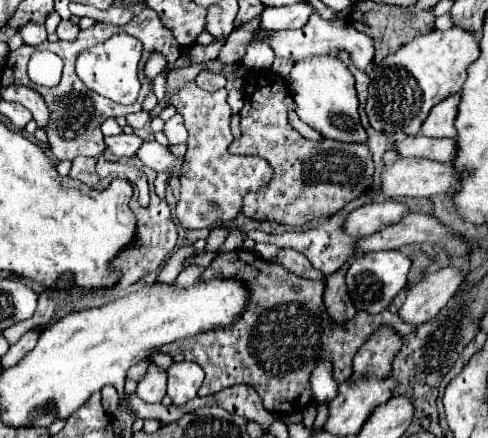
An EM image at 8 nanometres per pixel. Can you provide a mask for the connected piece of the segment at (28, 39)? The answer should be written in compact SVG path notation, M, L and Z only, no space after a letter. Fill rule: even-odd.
M25 24L21 30L21 36L23 36L23 42L25 44L31 44L31 46L37 46L37 44L41 44L41 42L45 42L47 40L47 30L45 30L45 26L41 26L41 24Z

